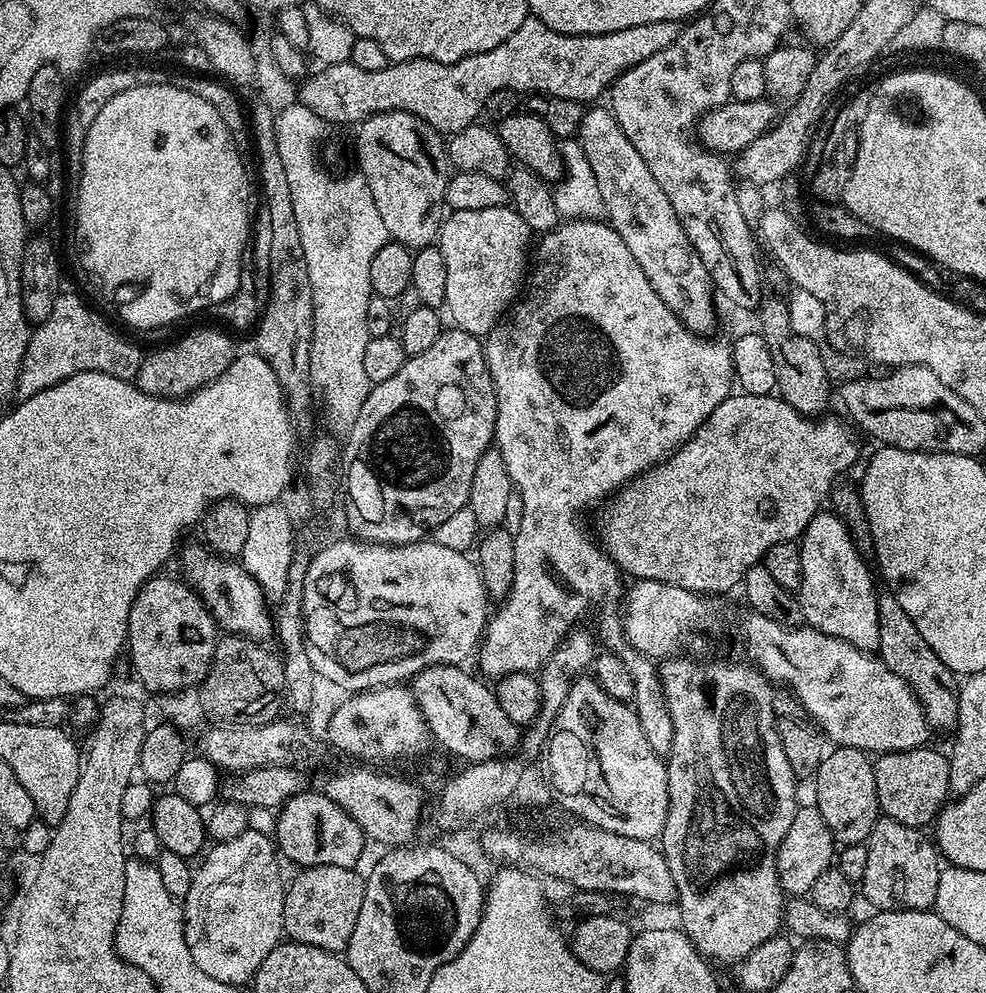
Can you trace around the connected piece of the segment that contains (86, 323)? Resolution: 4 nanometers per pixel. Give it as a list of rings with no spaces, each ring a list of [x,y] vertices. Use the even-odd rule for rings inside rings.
[[[65,291],[54,302],[50,318],[35,325],[28,337],[24,367],[16,380],[16,392],[21,397],[33,396],[74,374],[105,372],[114,378],[135,381],[144,361],[145,353],[132,340],[127,340],[112,324],[107,324],[86,301]]]

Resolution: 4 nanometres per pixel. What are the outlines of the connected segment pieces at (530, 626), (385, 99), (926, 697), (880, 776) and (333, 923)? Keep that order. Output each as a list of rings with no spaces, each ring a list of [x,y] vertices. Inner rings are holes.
[[[603,219],[599,220],[568,220],[561,222],[557,228],[543,233],[539,237],[540,245],[534,248],[534,263],[530,268],[530,275],[526,280],[526,291],[512,305],[510,311],[488,331],[483,341],[486,366],[490,370],[490,378],[496,387],[496,438],[495,447],[499,448],[502,458],[506,458],[506,470],[510,470],[512,487],[520,493],[523,501],[522,527],[514,536],[514,578],[508,596],[505,597],[500,608],[491,613],[478,648],[480,656],[479,671],[485,677],[499,678],[515,672],[535,673],[547,662],[556,648],[563,642],[570,628],[577,623],[580,612],[592,612],[597,608],[604,624],[608,628],[617,627],[617,615],[622,604],[622,588],[620,567],[608,556],[594,539],[593,533],[584,529],[580,515],[587,508],[595,509],[601,502],[620,491],[630,480],[635,480],[642,472],[647,472],[660,463],[665,456],[671,456],[677,448],[696,433],[714,414],[714,406],[722,402],[734,392],[734,377],[732,375],[732,345],[726,339],[708,340],[707,335],[691,332],[679,318],[654,294],[654,286],[650,286],[650,278],[642,274],[642,266],[630,254],[626,242]]]
[[[529,18],[506,38],[494,50],[479,52],[473,56],[462,58],[453,64],[434,62],[433,60],[398,60],[390,62],[382,70],[358,70],[352,63],[325,64],[313,74],[304,76],[299,81],[300,96],[298,103],[314,110],[318,118],[327,121],[330,126],[336,124],[359,125],[361,120],[369,120],[374,114],[402,110],[425,120],[434,130],[450,138],[458,130],[466,130],[466,126],[477,123],[484,112],[484,103],[494,94],[494,90],[514,90],[518,94],[539,94],[557,100],[579,100],[596,102],[600,95],[607,93],[612,83],[626,70],[638,66],[638,62],[646,62],[646,58],[654,58],[658,50],[666,50],[674,38],[678,38],[682,24],[678,20],[666,22],[646,22],[646,26],[630,26],[630,30],[618,30],[610,34],[594,34],[593,36],[575,36],[562,34],[558,30],[550,30],[541,20]]]
[[[880,594],[877,595],[876,601],[880,661],[890,666],[890,670],[894,670],[894,674],[898,674],[898,678],[902,678],[902,682],[906,682],[906,686],[912,688],[917,702],[926,714],[929,729],[955,729],[958,724],[956,720],[960,697],[957,673],[950,671],[946,662],[942,662],[942,658],[938,658],[938,654],[934,654],[934,650],[926,646],[926,638],[922,638],[922,634],[918,634],[918,626],[910,622],[910,614],[906,614],[906,610],[898,606],[898,598],[894,598],[891,594]]]
[[[932,746],[906,750],[905,752],[886,752],[875,757],[874,786],[878,790],[881,813],[902,826],[921,830],[927,829],[940,815],[941,808],[950,800],[949,757],[935,752]]]
[[[314,866],[304,868],[287,885],[284,893],[284,933],[289,941],[297,944],[318,946],[327,952],[343,953],[350,942],[350,934],[354,934],[354,926],[358,923],[358,910],[362,910],[362,894],[365,877],[359,876],[356,868],[342,866]]]

